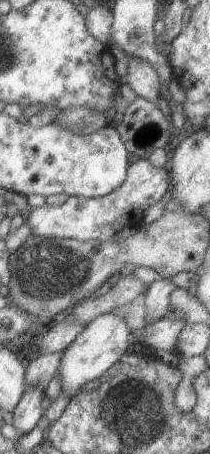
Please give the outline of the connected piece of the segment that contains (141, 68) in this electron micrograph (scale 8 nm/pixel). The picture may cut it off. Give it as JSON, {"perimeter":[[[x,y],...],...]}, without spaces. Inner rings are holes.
{"perimeter":[[[144,59],[128,60],[127,72],[119,78],[119,84],[127,85],[137,96],[155,104],[160,96],[160,83],[154,68]]]}

